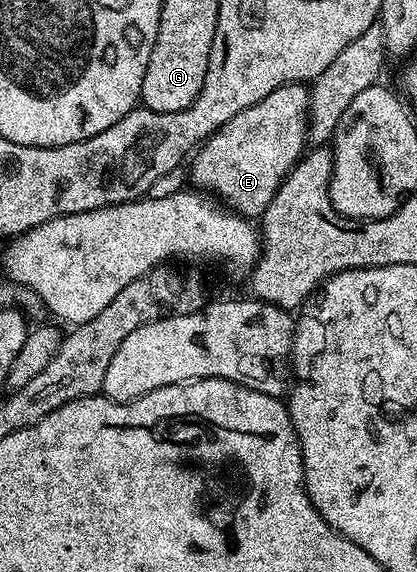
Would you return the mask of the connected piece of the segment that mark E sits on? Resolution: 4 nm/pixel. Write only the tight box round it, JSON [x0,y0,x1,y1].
[190,83,311,217]

